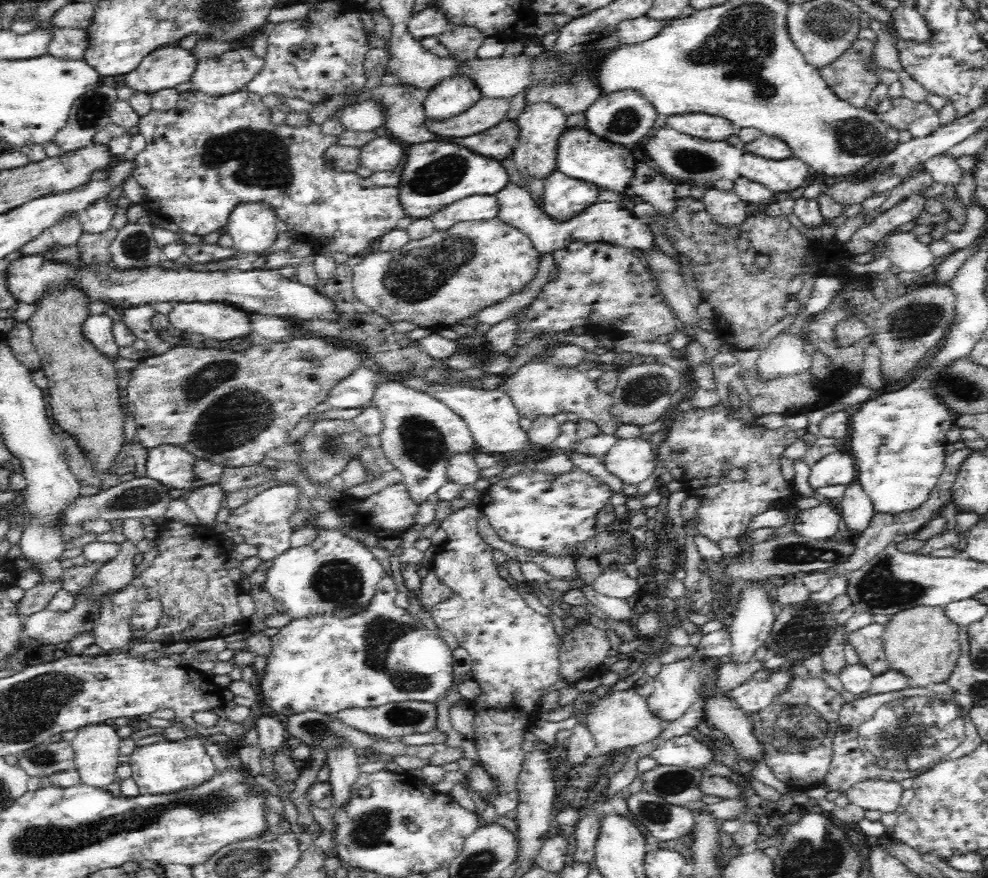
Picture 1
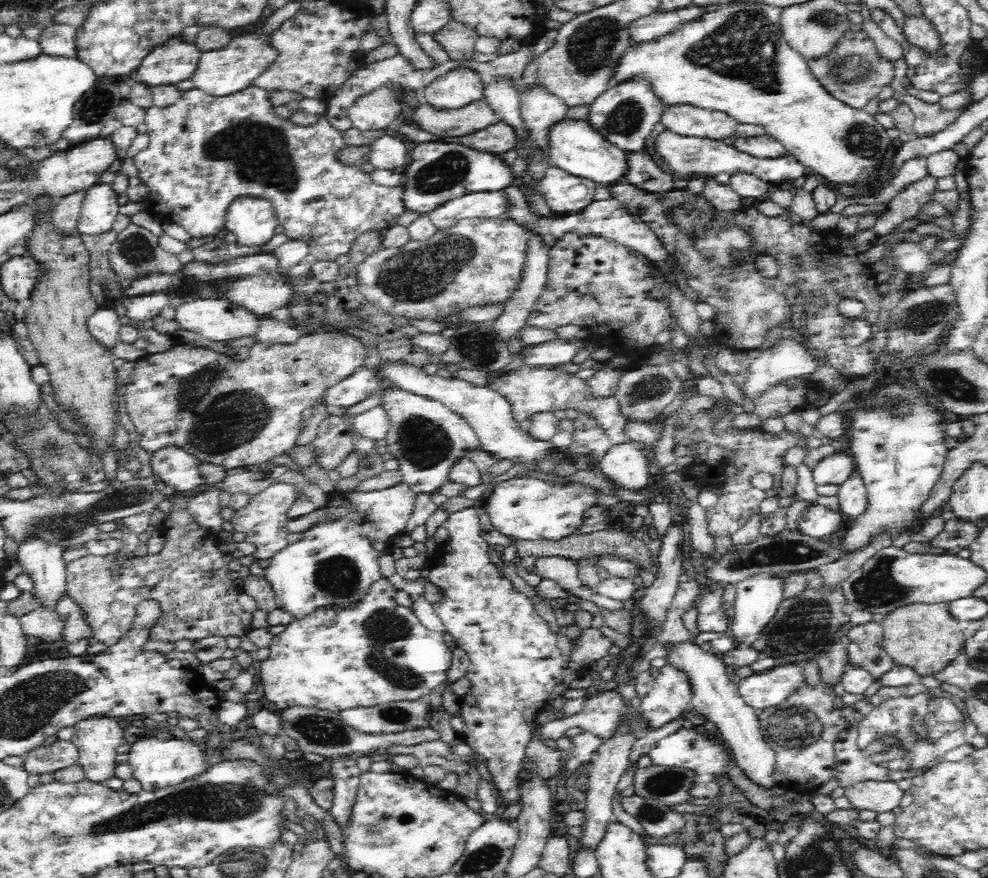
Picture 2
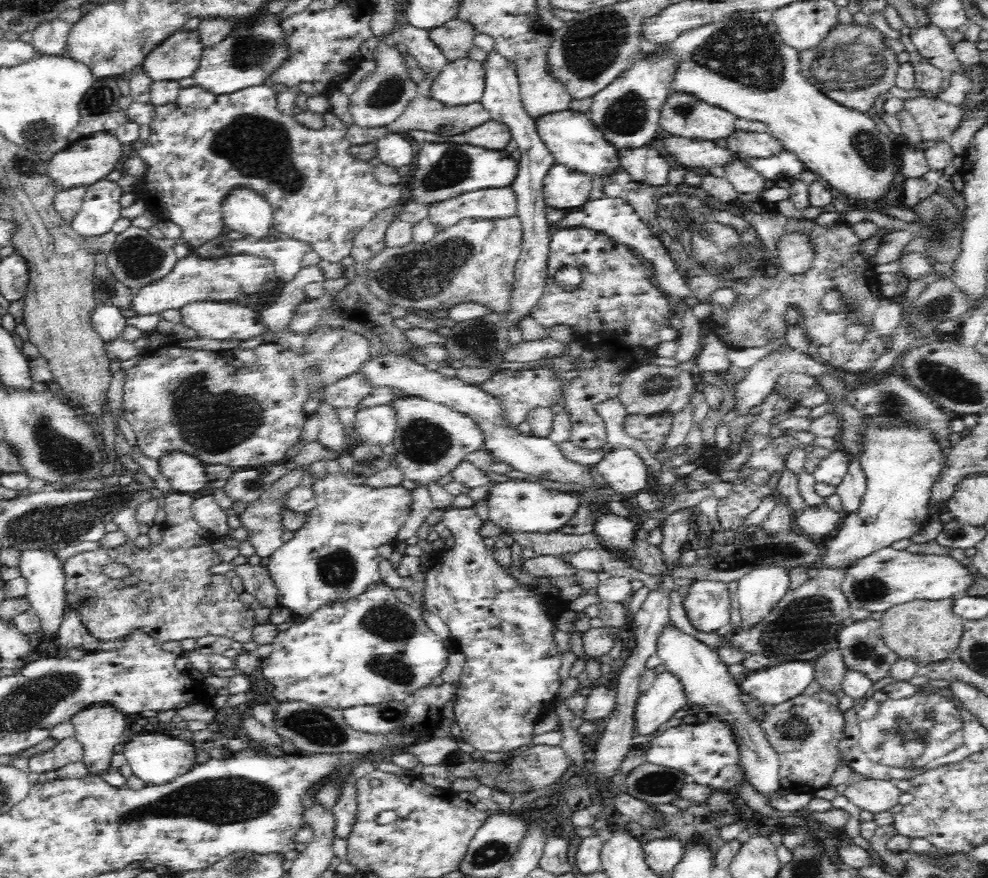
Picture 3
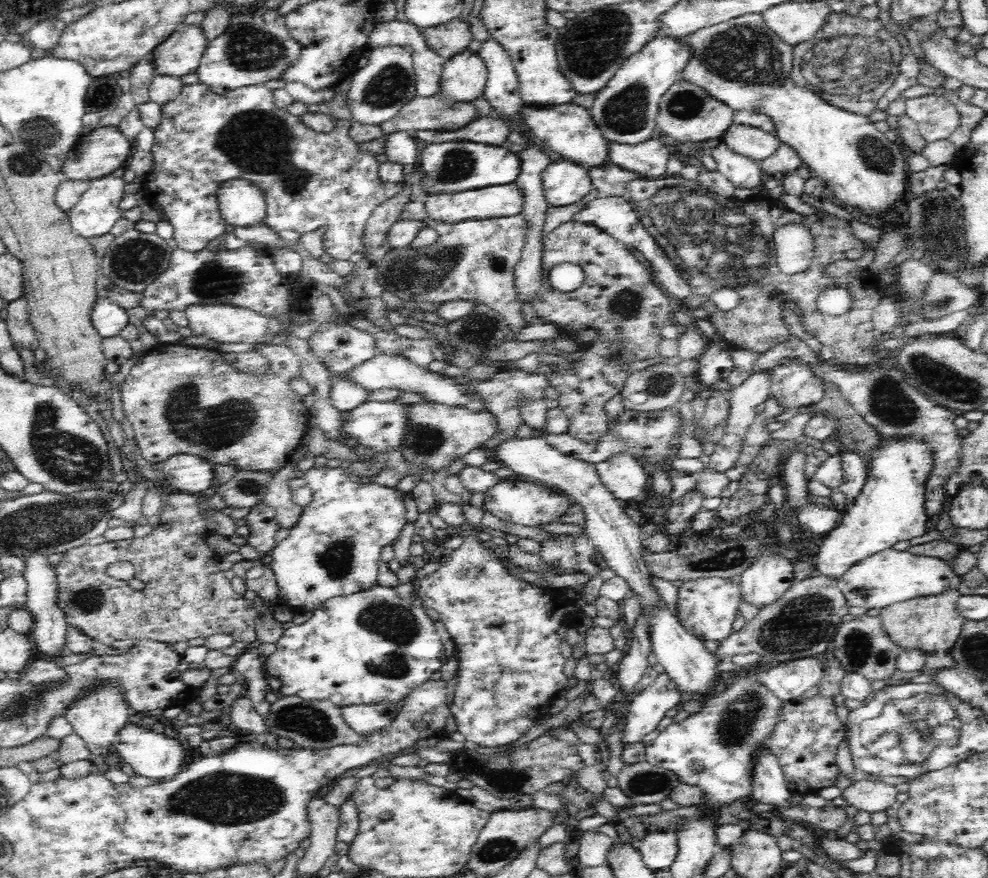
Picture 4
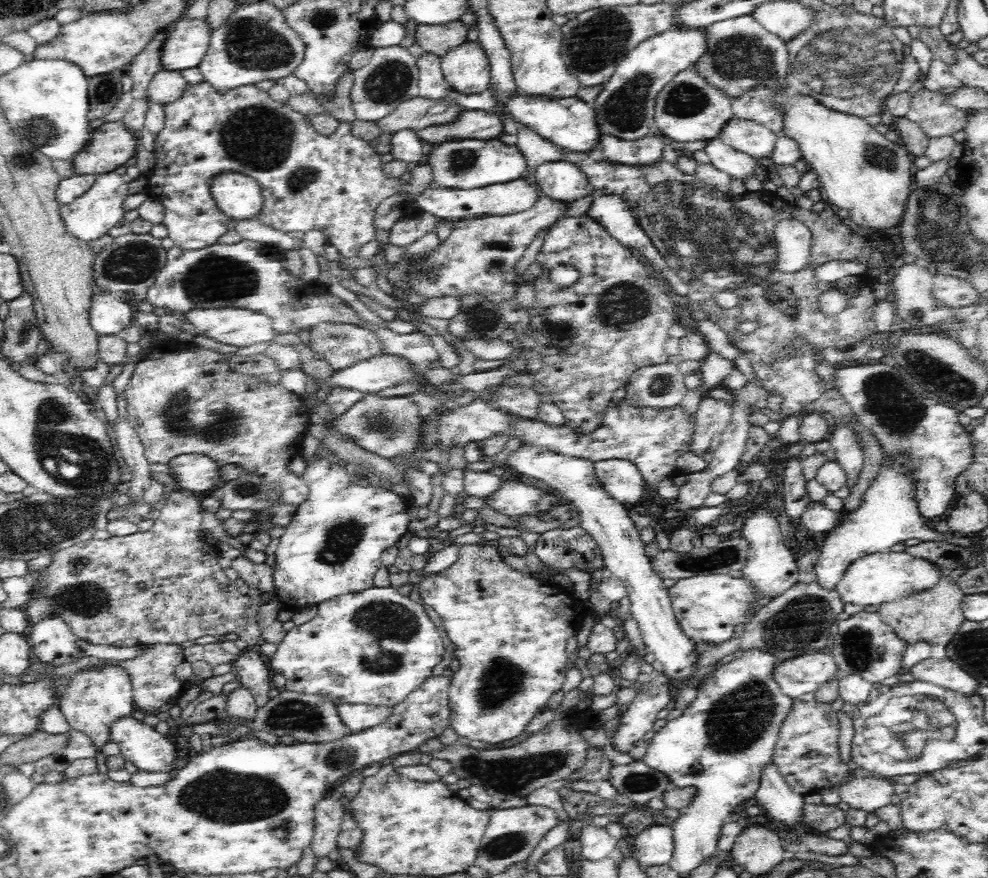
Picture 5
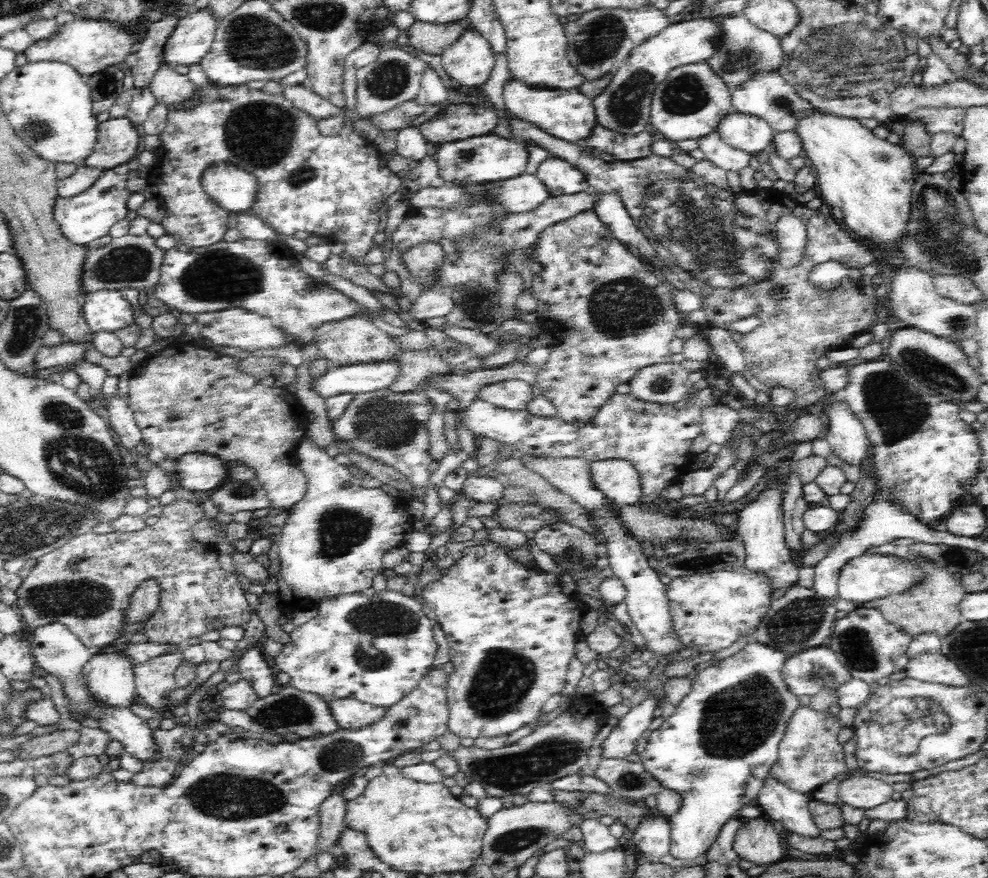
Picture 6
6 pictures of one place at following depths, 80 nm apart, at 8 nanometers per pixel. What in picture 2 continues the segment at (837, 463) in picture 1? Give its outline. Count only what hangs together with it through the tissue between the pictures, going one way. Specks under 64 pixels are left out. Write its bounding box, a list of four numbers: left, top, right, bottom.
[812,452,855,486]

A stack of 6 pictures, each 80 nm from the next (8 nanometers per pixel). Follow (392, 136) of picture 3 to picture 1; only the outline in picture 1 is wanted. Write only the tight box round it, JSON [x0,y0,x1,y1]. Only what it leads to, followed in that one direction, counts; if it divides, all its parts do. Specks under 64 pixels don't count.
[357,137,406,172]

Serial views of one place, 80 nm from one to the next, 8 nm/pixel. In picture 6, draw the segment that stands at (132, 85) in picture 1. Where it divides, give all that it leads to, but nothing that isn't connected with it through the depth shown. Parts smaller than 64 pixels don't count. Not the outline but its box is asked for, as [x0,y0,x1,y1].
[163,7,217,64]

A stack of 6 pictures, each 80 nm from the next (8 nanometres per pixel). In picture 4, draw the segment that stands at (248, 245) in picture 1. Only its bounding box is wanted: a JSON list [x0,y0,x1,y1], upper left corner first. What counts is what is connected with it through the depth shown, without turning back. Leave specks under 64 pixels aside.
[219,181,267,229]

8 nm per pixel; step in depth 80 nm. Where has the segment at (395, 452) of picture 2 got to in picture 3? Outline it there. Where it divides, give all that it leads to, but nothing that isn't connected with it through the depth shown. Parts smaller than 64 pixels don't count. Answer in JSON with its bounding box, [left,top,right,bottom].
[390,394,483,489]

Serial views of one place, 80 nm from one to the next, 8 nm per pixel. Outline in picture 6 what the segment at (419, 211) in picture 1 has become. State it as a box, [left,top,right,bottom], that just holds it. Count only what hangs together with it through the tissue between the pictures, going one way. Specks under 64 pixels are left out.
[433,133,529,186]

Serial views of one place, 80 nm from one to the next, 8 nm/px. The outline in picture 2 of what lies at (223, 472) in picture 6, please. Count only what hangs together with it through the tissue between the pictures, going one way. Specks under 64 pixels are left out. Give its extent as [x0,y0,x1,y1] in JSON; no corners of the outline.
[149,446,203,494]

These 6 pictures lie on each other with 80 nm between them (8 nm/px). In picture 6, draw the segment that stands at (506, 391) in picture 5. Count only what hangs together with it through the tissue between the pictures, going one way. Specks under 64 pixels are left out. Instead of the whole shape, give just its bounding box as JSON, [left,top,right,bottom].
[478,380,535,412]

